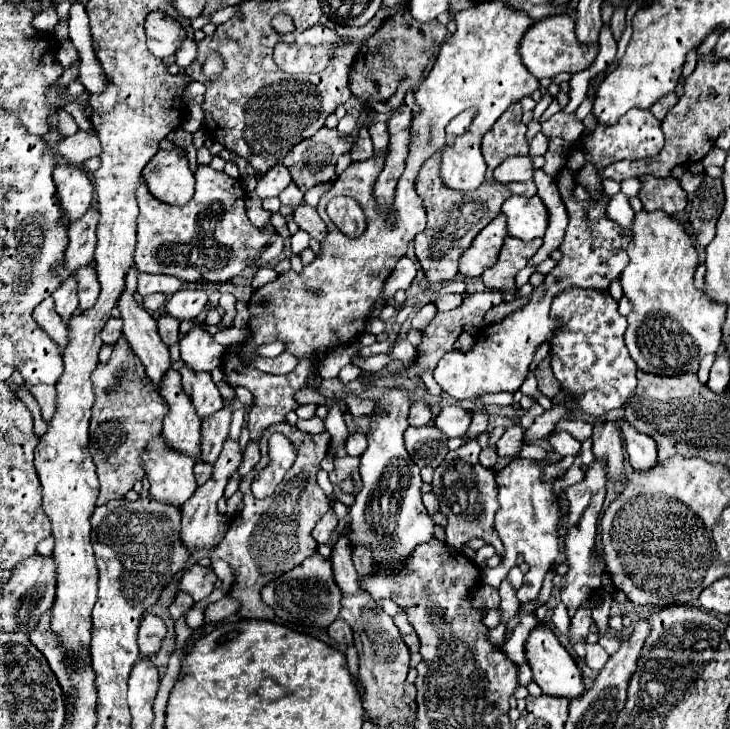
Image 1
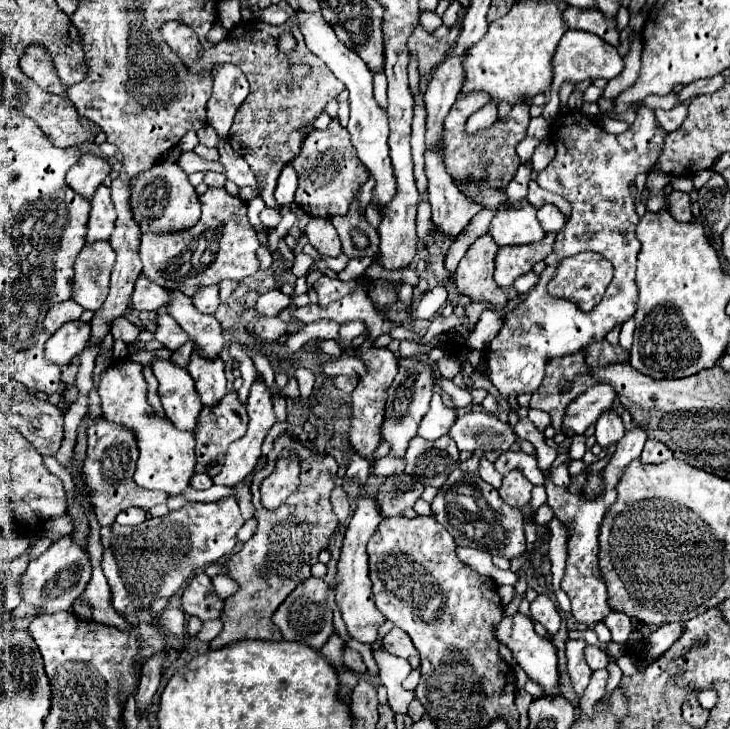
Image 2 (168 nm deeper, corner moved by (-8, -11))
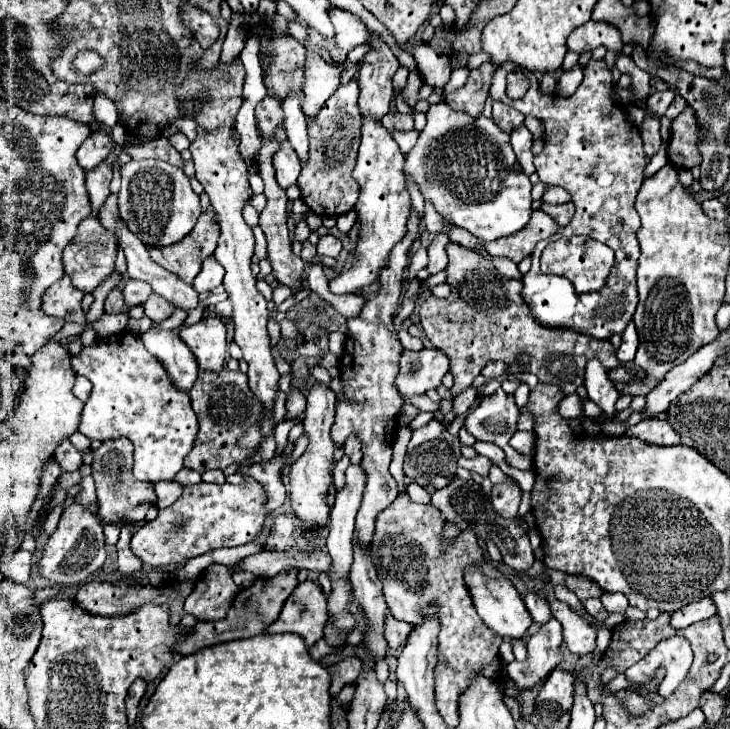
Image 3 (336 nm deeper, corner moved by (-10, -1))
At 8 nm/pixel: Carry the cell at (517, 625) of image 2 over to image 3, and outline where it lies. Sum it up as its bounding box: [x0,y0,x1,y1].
[467,563,533,641]

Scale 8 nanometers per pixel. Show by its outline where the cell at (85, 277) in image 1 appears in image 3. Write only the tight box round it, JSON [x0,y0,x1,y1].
[63,217,117,293]

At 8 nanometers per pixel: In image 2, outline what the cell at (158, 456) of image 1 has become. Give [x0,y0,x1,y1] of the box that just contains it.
[99,357,195,495]

